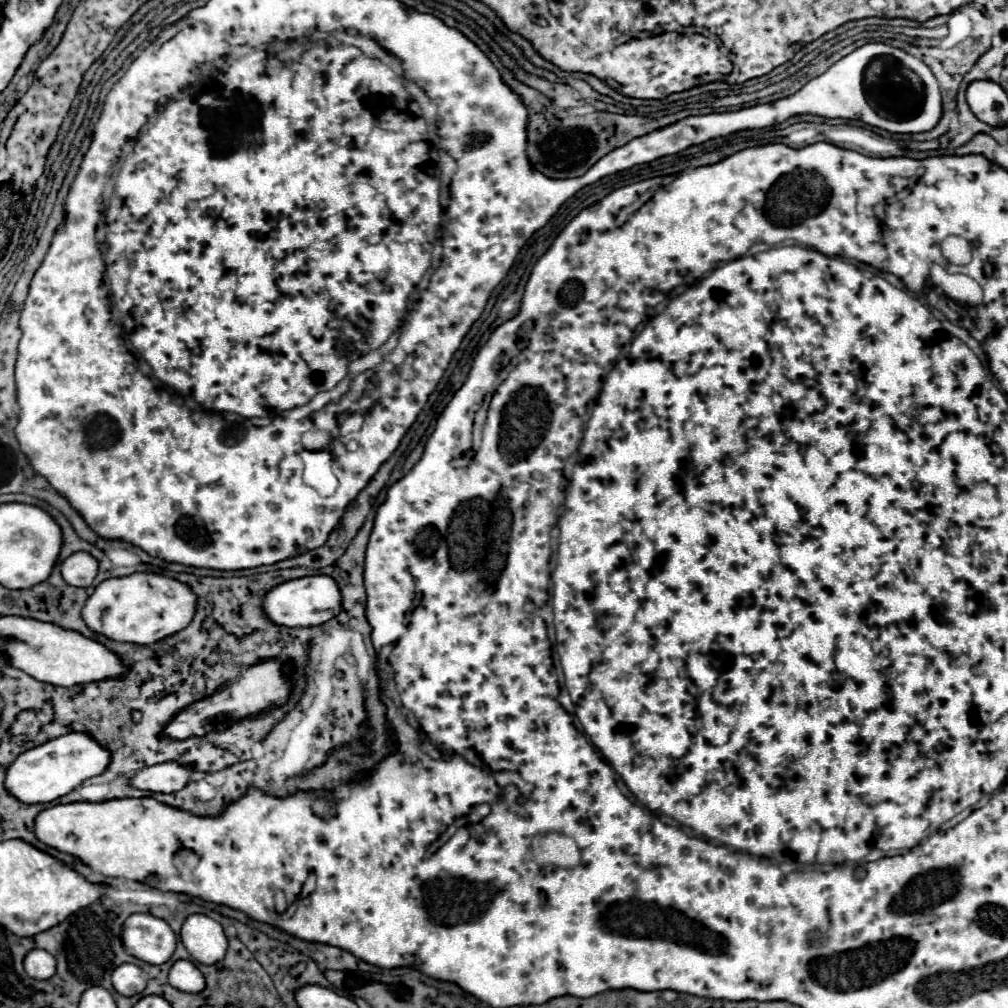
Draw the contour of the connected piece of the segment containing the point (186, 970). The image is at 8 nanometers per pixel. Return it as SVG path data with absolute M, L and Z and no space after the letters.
M177 960L169 970L169 984L181 992L197 994L205 990L205 978L189 960Z

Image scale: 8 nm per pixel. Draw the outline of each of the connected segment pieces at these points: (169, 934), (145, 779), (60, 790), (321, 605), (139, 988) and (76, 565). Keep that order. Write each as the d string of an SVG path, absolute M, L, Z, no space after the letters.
M151 914L129 916L121 938L125 952L147 964L165 964L173 956L177 942L169 924Z
M165 762L135 772L129 784L137 790L177 792L189 782L189 776L191 776L191 768L183 768L181 764L175 762Z
M73 732L19 754L5 772L5 790L23 804L47 804L69 794L83 780L99 776L109 762L111 754L99 742Z
M305 576L297 580L287 580L275 588L271 588L263 598L263 612L277 626L299 628L299 626L321 626L331 620L335 612L339 612L339 588L335 588L335 580L331 576Z
M121 964L119 968L115 968L111 980L115 992L121 996L137 996L145 990L147 984L141 968L135 964Z
M75 552L61 564L61 576L71 586L89 588L97 574L97 560L87 552Z

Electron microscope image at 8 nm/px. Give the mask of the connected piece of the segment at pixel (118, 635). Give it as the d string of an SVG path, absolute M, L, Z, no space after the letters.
M131 574L125 578L103 580L87 598L81 618L87 628L99 636L117 642L153 644L183 630L195 614L195 594L189 586L159 574Z

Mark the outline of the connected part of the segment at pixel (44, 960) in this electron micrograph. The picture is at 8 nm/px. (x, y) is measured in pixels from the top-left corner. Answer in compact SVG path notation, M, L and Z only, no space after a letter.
M31 950L25 956L25 972L35 980L49 980L55 974L55 958L47 950Z

